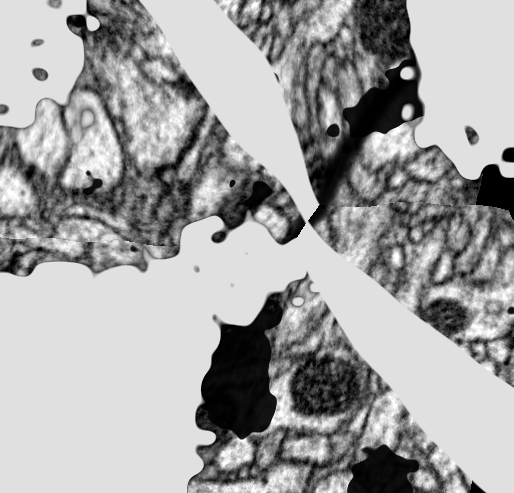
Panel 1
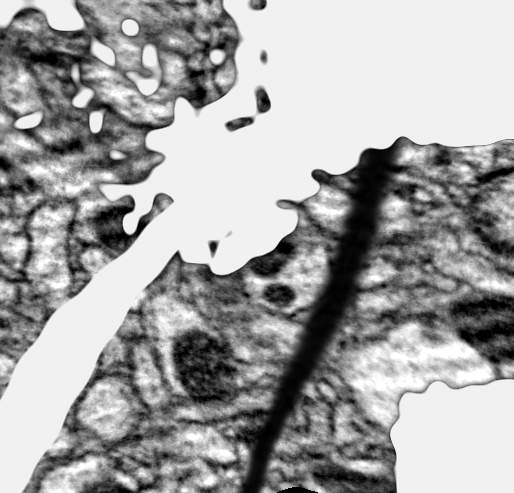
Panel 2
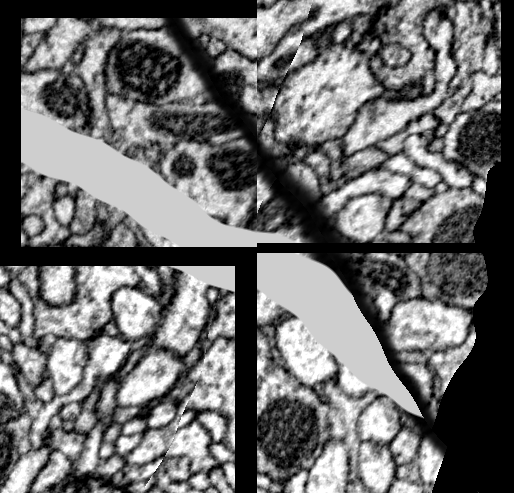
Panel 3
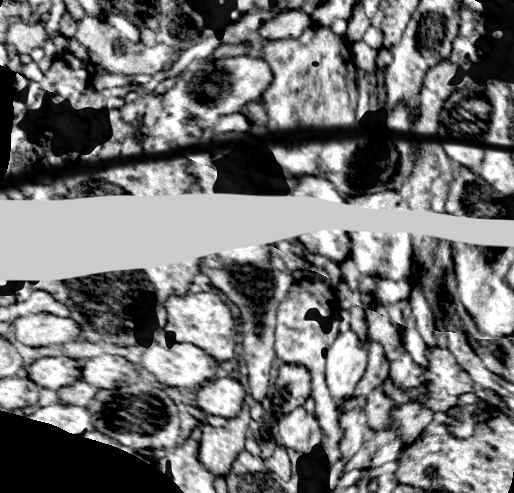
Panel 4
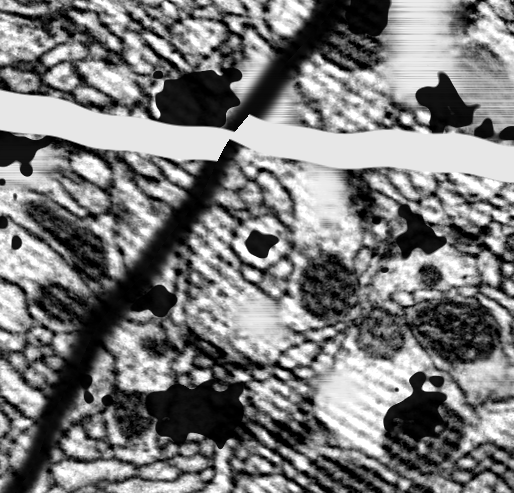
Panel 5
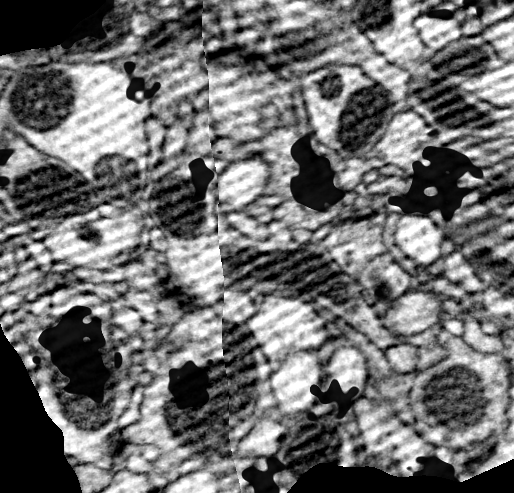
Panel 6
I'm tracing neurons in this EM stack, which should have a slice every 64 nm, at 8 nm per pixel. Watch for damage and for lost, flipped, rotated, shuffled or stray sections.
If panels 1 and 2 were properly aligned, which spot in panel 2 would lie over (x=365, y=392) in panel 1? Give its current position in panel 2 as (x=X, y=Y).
(x=215, y=416)

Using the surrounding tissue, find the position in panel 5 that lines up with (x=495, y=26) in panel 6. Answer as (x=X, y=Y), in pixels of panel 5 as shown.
(x=15, y=327)

